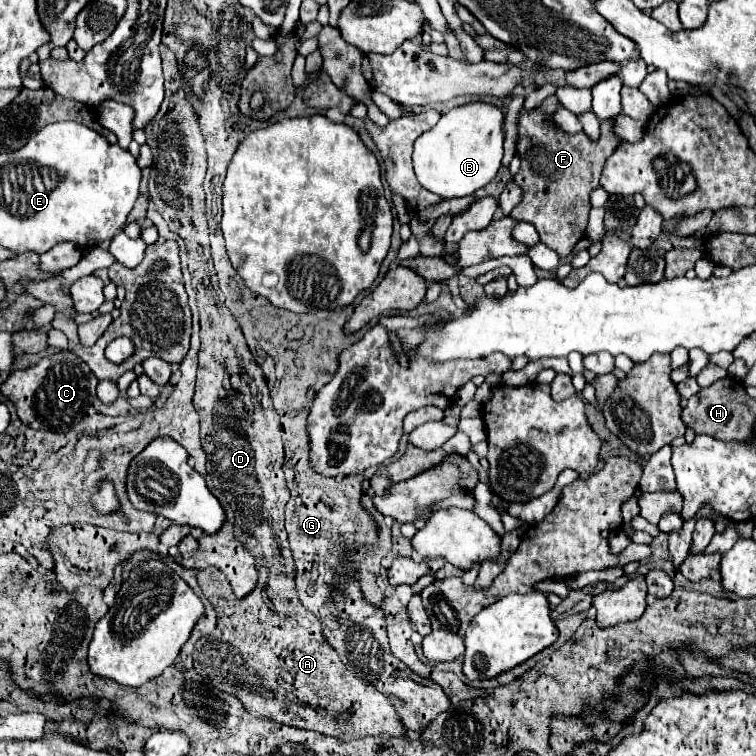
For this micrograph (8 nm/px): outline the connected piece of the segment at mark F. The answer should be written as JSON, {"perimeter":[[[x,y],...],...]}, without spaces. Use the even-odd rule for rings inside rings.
{"perimeter":[[[546,98],[538,108],[534,110],[526,110],[522,108],[522,112],[518,114],[518,142],[516,142],[516,154],[520,156],[520,172],[516,174],[516,184],[522,188],[524,198],[522,202],[512,210],[512,218],[516,218],[518,222],[530,222],[534,224],[540,242],[544,242],[548,248],[552,248],[554,252],[558,252],[558,256],[568,256],[574,248],[574,244],[584,236],[586,226],[588,226],[588,212],[590,212],[590,192],[594,188],[600,186],[600,174],[602,174],[602,166],[608,158],[608,154],[612,154],[612,150],[620,144],[616,142],[616,138],[612,138],[612,134],[608,134],[608,122],[602,122],[602,136],[598,142],[592,142],[586,134],[566,134],[562,130],[558,130],[554,124],[548,122],[548,116],[556,110],[558,100]]]}

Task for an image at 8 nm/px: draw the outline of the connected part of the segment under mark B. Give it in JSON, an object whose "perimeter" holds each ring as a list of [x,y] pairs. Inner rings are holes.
{"perimeter":[[[484,102],[452,108],[444,114],[432,130],[424,132],[414,142],[412,164],[418,182],[446,200],[470,196],[484,188],[496,176],[502,162],[502,118],[504,116],[496,106]]]}

